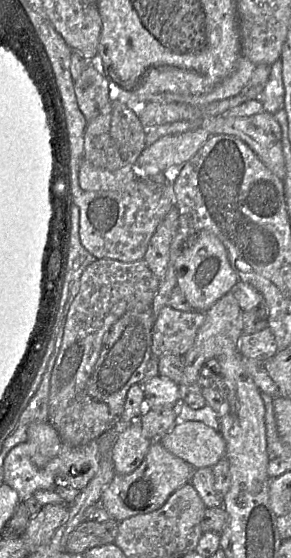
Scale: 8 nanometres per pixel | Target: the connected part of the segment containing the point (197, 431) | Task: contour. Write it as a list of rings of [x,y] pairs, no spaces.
[[[178,421],[160,443],[195,469],[213,467],[226,457],[226,443],[220,432],[200,421]]]

